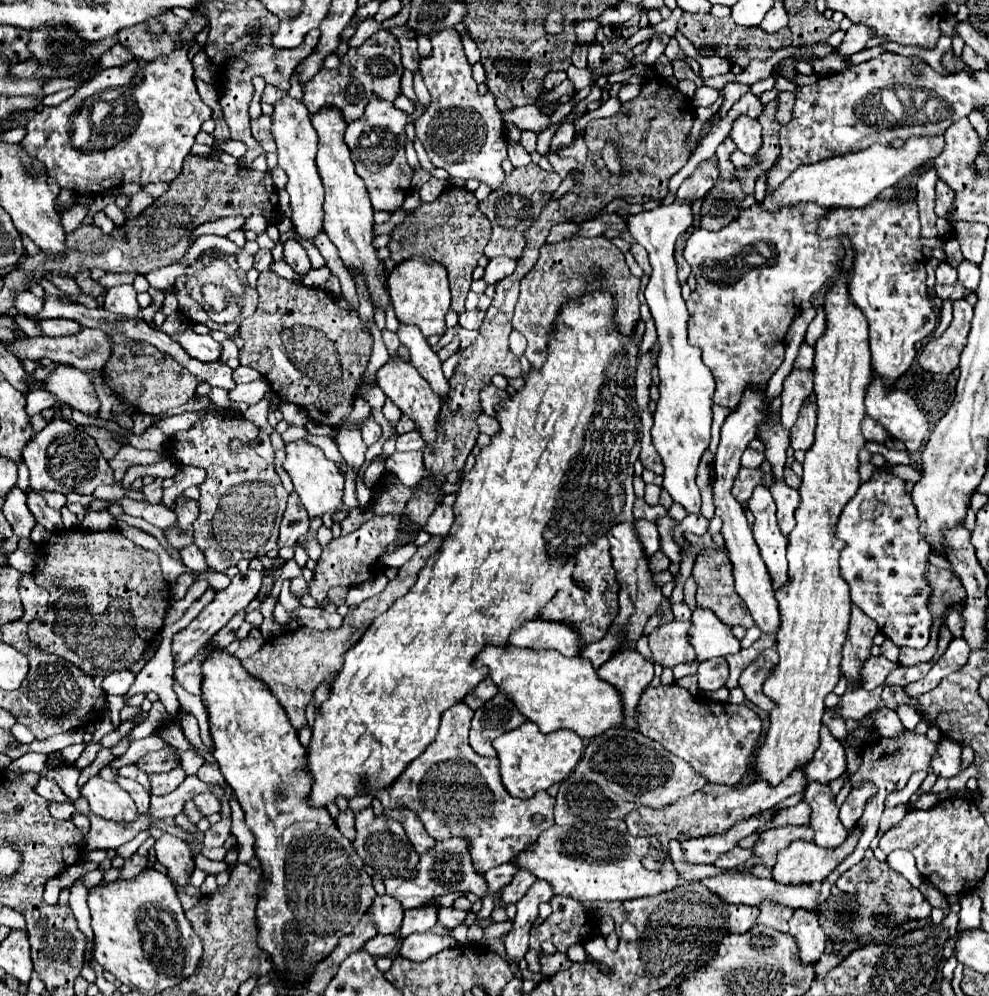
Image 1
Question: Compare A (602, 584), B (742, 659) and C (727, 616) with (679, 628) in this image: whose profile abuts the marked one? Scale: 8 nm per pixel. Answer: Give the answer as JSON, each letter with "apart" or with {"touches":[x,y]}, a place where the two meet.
{"A":"apart","B":"apart","C":"apart"}

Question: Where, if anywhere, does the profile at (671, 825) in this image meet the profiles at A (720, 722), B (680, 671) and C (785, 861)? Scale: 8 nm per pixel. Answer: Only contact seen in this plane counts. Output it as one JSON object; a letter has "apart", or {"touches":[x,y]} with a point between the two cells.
{"A":{"touches":[723,784]},"B":"apart","C":"apart"}

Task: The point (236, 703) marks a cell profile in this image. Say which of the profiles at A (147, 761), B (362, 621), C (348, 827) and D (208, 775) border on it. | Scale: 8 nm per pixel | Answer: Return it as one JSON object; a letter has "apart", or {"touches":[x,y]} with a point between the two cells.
{"A":"apart","B":{"touches":[272,692]},"C":{"touches":[341,833]},"D":{"touches":[223,777]}}

